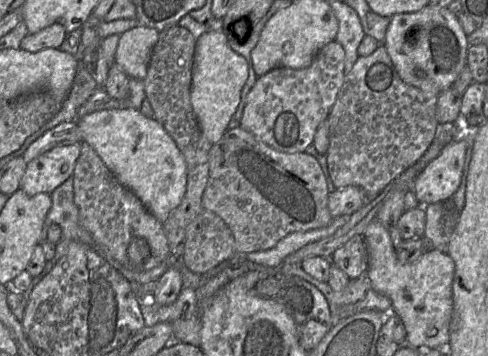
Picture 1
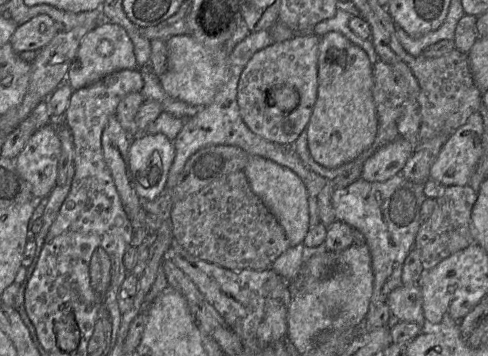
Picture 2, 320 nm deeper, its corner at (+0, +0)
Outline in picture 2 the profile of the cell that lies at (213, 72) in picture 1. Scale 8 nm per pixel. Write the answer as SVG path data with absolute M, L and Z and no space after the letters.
M189 34L175 35L166 40L168 66L159 77L164 91L172 98L203 108L211 103L218 90L228 80L228 67L218 64L213 54Z

